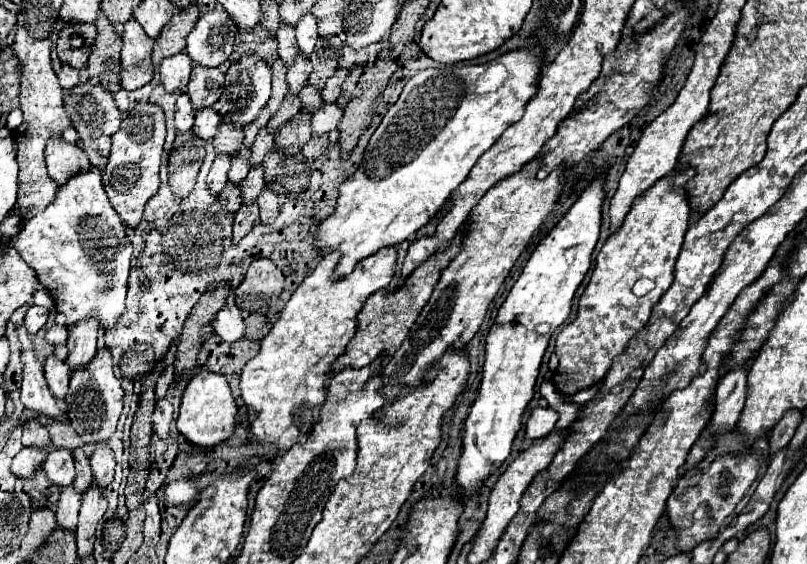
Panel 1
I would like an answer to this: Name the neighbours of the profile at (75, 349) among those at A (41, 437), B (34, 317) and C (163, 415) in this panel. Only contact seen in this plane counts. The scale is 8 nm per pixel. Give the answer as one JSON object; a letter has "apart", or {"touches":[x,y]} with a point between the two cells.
{"A":"apart","B":"apart","C":"apart"}

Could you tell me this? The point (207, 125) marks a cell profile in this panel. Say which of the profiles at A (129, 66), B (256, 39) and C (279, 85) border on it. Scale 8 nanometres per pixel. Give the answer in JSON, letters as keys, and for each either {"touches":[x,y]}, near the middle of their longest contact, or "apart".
{"A":"apart","B":"apart","C":"apart"}

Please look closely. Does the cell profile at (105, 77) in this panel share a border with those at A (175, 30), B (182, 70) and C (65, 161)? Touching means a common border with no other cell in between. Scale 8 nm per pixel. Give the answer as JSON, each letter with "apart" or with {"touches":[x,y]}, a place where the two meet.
{"A":"apart","B":"apart","C":"apart"}

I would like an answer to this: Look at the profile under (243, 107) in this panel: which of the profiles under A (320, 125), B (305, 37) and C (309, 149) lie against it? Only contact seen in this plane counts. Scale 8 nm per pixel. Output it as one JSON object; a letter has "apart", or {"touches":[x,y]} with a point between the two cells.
{"A":"apart","B":"apart","C":"apart"}

